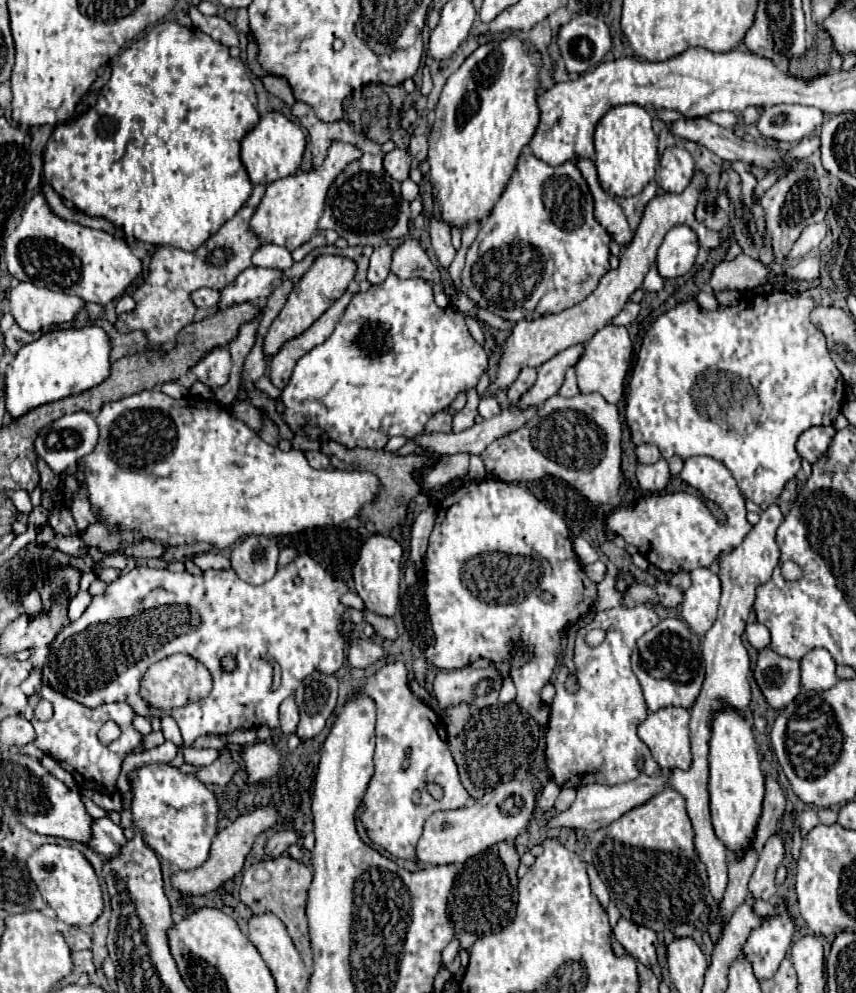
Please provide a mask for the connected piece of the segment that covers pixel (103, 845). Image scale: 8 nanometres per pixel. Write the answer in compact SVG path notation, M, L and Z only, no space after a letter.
M99 818L93 820L91 824L91 842L87 844L91 850L113 858L119 854L121 846L127 842L127 838L123 836L123 828L117 826L115 822L111 822L109 818Z

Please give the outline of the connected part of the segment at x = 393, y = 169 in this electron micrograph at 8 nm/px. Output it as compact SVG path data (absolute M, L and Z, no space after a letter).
M393 148L383 156L383 168L385 172L395 178L397 182L403 182L409 178L409 166L411 166L411 156L407 150Z

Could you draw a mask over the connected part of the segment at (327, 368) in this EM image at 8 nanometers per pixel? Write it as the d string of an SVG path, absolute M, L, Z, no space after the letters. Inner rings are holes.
M389 274L385 282L371 286L367 292L353 294L327 342L299 358L289 384L281 392L285 406L281 418L299 436L333 440L345 448L385 448L393 436L413 438L423 432L427 420L435 412L445 410L461 390L477 386L485 370L487 354L469 334L463 314L451 310L451 306L439 308L427 280L401 280Z

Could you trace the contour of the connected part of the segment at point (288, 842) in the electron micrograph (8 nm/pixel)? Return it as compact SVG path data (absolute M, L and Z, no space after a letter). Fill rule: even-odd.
M279 830L279 832L275 832L269 840L267 840L267 854L269 856L273 856L273 858L277 858L277 856L281 856L283 852L287 852L287 848L289 846L293 846L293 844L297 844L297 840L301 838L301 832L299 830Z

